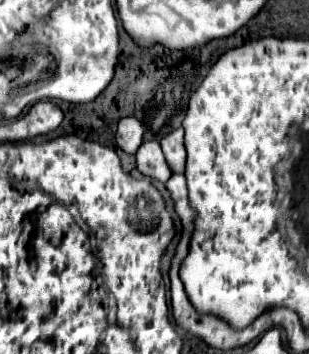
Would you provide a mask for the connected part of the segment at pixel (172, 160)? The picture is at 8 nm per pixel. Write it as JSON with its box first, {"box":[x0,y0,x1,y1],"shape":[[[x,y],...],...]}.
{"box":[161,128,185,172],"shape":[[[177,128],[161,140],[161,148],[171,172],[185,172],[185,146],[183,146],[183,130]]]}

